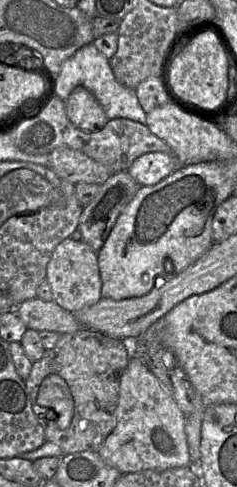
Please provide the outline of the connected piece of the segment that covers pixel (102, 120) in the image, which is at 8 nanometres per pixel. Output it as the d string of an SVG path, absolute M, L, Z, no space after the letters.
M77 86L65 100L71 123L86 132L101 130L109 121L102 106L86 88Z

